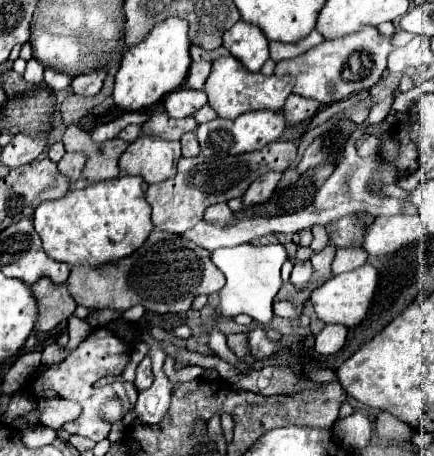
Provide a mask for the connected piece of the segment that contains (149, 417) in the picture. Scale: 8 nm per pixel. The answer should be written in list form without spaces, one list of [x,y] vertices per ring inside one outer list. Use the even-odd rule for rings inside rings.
[[[148,332],[142,336],[142,340],[152,344],[150,356],[152,356],[152,368],[154,368],[154,384],[148,390],[140,392],[134,410],[130,410],[126,414],[126,420],[124,420],[126,426],[156,424],[162,420],[162,416],[166,414],[166,410],[170,406],[170,382],[168,382],[166,374],[162,372],[166,352],[158,346],[156,340],[152,340],[148,336]]]

